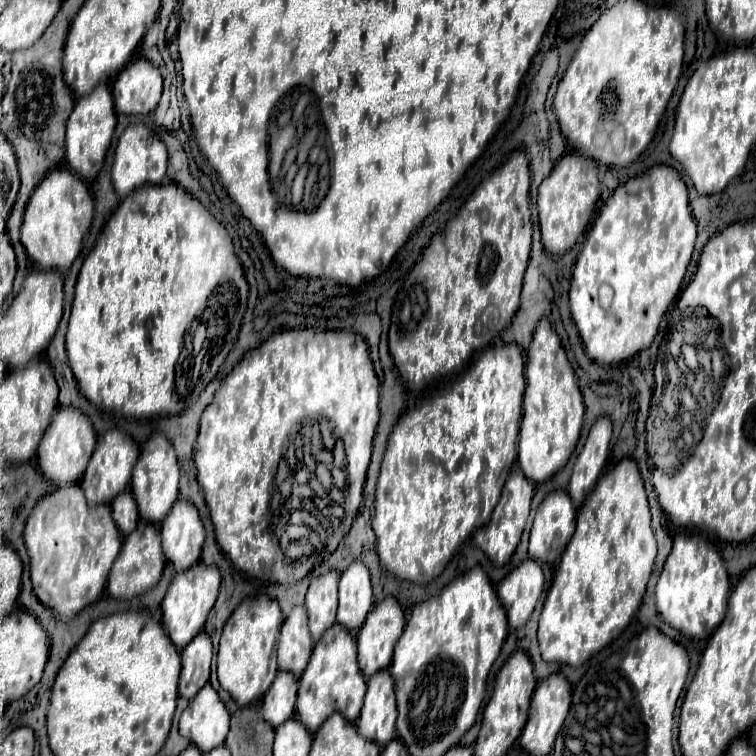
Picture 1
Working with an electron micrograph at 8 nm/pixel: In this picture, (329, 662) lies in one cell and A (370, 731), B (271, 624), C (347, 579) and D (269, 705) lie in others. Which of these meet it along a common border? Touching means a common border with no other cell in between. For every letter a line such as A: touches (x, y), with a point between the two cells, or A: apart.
A: touches (363, 700)
B: apart
C: touches (345, 628)
D: touches (296, 697)

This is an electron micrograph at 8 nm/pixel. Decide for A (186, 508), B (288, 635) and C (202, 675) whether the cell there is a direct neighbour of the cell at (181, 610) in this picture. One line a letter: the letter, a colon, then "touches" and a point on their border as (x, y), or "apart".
A: touches (189, 566)
B: apart
C: touches (192, 639)

